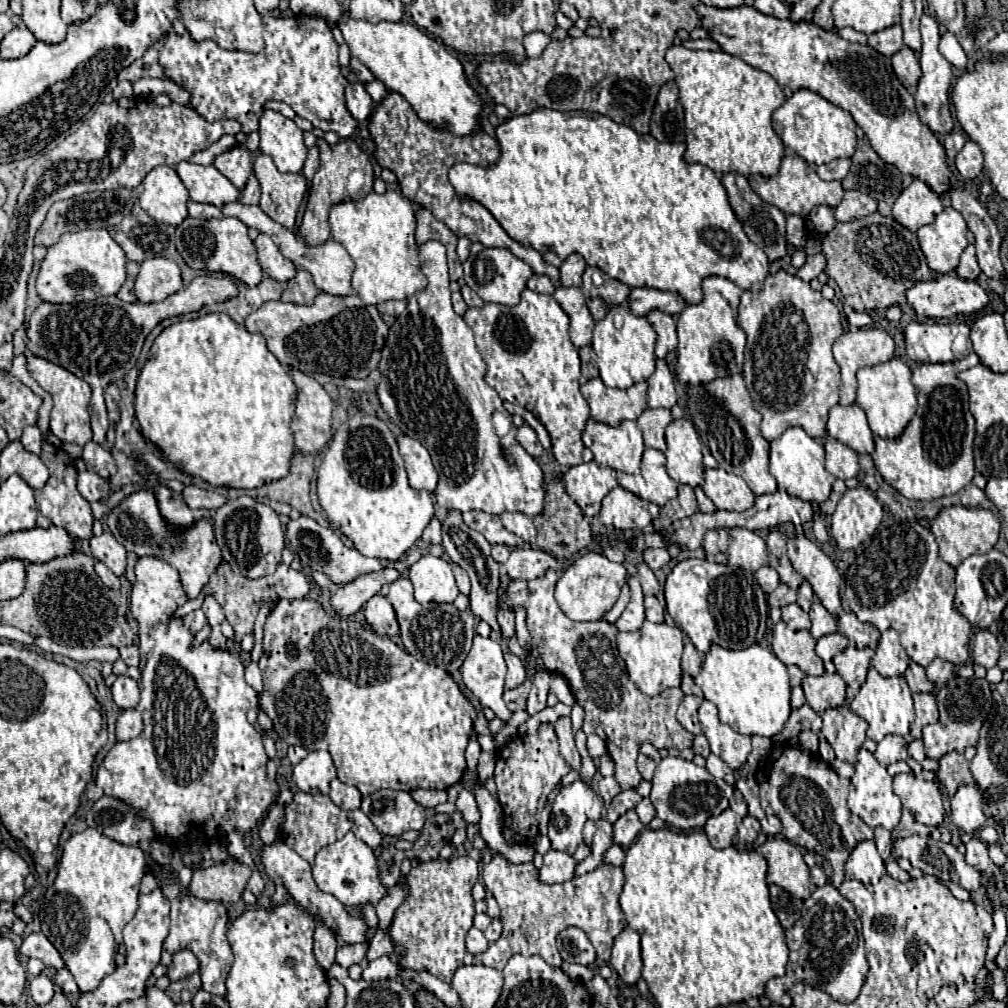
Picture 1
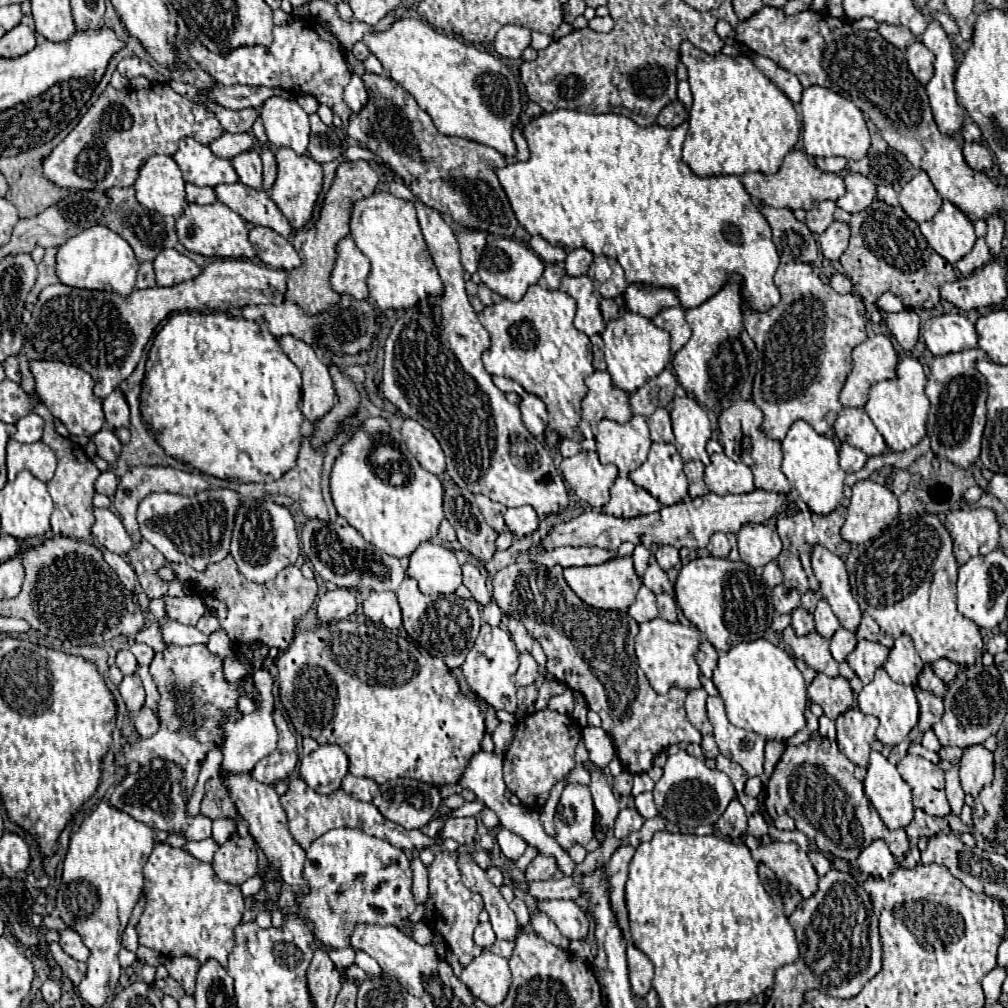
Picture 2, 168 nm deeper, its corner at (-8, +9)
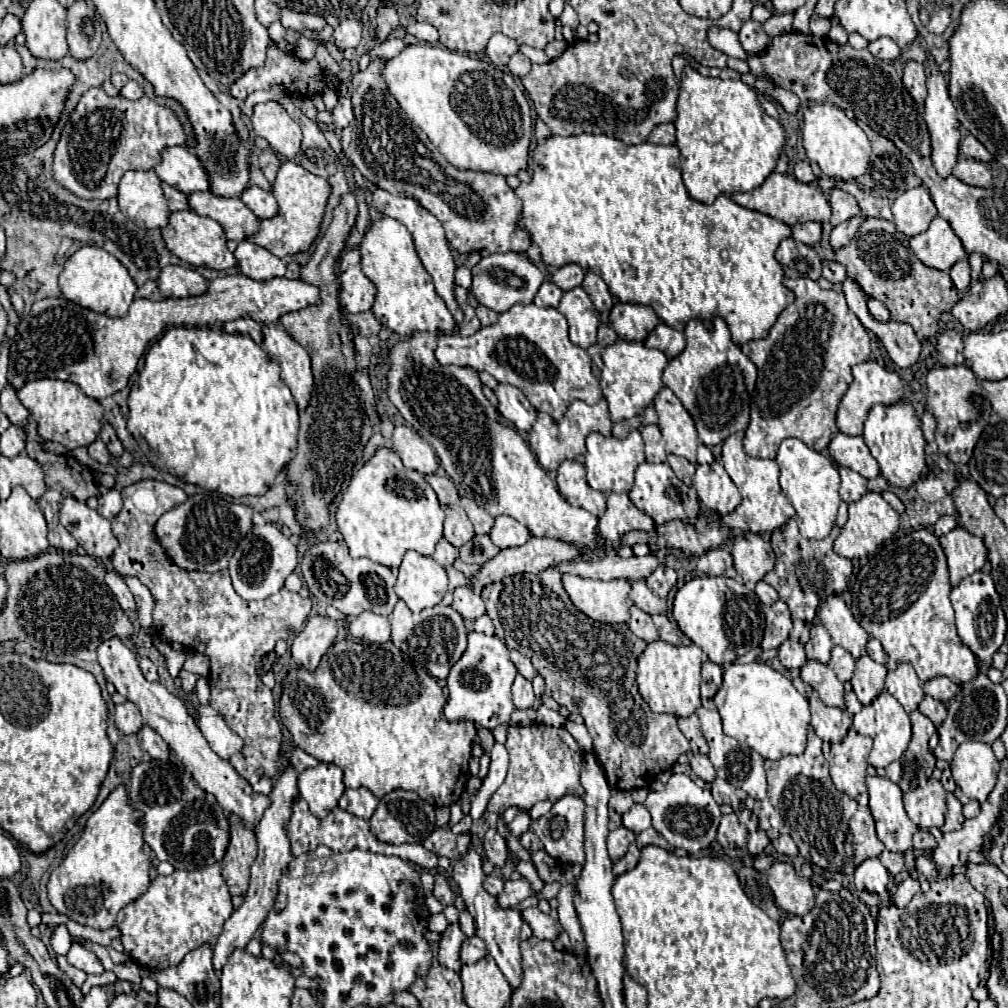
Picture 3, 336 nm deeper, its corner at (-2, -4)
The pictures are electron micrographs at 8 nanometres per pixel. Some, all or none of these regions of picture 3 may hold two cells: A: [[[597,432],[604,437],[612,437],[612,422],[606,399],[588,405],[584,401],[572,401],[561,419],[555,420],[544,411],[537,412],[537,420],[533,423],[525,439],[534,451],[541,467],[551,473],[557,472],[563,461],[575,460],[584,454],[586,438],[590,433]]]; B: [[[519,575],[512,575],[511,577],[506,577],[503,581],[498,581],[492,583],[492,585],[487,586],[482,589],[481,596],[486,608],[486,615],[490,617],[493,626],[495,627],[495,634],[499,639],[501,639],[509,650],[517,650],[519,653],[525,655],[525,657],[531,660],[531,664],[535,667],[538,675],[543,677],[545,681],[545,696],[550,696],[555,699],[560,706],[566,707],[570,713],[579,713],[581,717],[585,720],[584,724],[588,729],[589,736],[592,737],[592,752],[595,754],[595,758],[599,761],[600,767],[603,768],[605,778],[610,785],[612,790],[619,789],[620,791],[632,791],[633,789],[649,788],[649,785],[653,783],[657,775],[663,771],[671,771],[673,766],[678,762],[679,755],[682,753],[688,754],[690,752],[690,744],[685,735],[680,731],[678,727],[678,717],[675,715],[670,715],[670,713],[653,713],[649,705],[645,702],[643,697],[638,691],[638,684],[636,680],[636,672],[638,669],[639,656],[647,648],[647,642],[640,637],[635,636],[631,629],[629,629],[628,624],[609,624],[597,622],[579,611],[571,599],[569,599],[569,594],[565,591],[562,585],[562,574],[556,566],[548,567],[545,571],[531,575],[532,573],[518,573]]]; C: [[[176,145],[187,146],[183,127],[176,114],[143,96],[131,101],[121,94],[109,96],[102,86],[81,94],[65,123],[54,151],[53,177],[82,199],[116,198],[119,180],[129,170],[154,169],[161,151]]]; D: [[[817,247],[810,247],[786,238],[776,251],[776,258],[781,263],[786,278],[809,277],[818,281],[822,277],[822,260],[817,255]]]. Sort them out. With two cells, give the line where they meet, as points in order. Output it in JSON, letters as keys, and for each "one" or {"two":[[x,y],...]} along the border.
{"A":"one","B":"one","C":"one","D":"one"}

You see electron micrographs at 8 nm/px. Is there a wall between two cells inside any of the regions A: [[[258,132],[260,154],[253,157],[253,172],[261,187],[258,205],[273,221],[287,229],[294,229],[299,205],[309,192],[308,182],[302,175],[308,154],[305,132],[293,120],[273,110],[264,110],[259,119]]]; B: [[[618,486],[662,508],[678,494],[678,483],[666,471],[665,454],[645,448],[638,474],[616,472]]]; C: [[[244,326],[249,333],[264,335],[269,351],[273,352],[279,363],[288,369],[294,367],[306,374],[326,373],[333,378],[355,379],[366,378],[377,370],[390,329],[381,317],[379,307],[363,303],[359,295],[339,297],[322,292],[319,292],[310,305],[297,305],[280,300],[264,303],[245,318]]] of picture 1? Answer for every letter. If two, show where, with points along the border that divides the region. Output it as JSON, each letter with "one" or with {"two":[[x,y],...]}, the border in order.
{"A":{"two":[[260,153],[266,154],[282,172],[301,173]]},"B":"one","C":"one"}

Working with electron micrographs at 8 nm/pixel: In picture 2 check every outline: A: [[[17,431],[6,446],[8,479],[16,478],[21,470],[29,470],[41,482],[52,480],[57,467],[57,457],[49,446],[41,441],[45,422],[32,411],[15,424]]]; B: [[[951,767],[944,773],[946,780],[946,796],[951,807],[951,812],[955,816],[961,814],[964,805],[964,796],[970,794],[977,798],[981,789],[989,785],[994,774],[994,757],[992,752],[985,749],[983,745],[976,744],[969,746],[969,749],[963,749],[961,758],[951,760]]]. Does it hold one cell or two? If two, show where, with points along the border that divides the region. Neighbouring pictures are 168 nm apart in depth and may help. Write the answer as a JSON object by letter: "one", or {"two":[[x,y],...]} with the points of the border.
{"A":{"two":[[12,438],[23,443],[40,441]]},"B":{"two":[[960,759],[958,764],[959,783],[966,794]]}}

